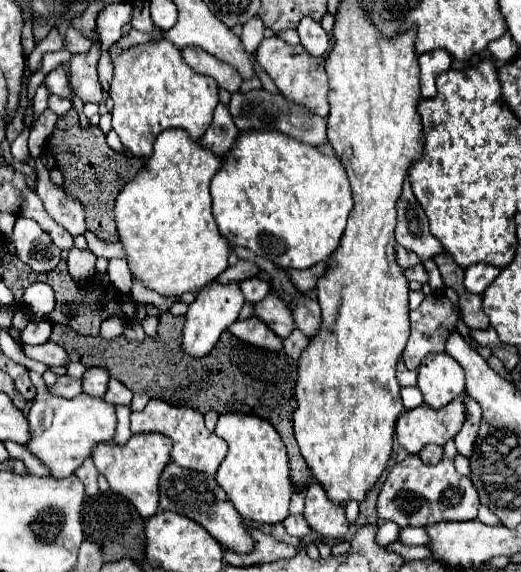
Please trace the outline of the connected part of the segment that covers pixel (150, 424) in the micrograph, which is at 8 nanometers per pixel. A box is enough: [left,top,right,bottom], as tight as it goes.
[131,400,227,474]

